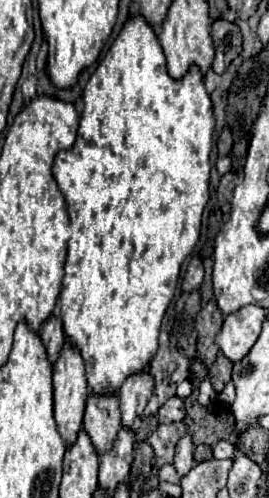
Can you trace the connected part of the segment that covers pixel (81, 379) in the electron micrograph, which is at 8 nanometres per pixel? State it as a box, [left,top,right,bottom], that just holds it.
[53,339,89,445]

